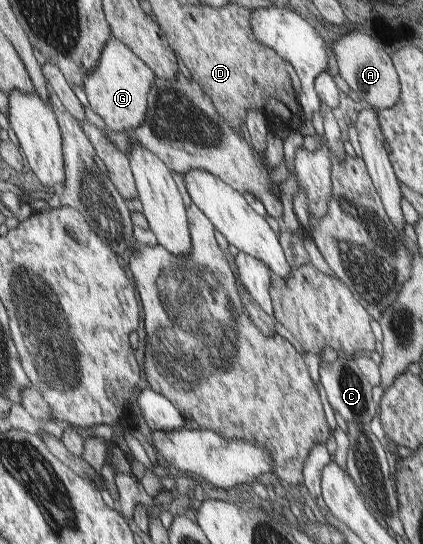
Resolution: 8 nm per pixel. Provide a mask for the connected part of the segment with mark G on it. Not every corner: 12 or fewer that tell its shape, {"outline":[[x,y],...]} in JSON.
{"outline":[[115,37],[83,80],[111,132],[143,124],[156,76]]}

